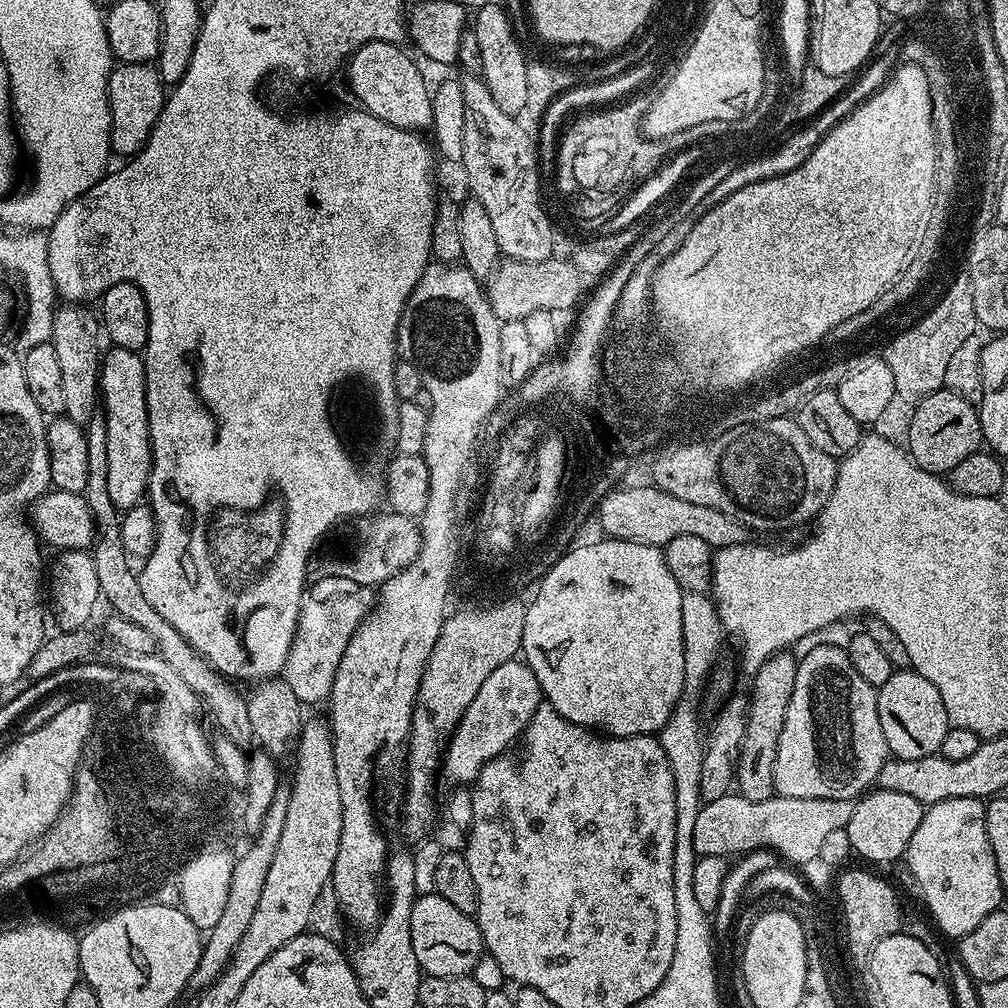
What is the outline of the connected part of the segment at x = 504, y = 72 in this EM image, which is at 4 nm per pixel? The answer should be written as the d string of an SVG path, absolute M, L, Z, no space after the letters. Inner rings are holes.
M486 2L475 9L470 30L478 38L478 50L482 58L482 70L479 75L486 82L490 94L494 96L494 102L498 102L498 107L506 114L516 116L525 105L526 66L530 60L529 57L524 57L524 48L512 29L512 20L508 17L507 10L500 4Z

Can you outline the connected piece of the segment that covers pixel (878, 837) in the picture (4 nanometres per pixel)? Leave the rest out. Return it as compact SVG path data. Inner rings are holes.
M877 787L861 795L855 806L847 827L853 853L876 864L888 864L899 856L901 859L907 853L910 838L914 838L914 830L918 830L918 822L922 822L925 805L920 804L918 798L910 798L910 794Z

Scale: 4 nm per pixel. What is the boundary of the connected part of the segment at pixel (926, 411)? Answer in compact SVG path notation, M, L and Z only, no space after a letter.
M942 387L939 392L922 398L915 403L911 412L906 451L922 470L946 474L954 470L962 458L970 458L970 454L981 451L983 434L979 426L977 405L954 394L949 388Z

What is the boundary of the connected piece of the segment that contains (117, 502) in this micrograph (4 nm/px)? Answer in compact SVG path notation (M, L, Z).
M109 347L103 353L100 362L100 400L106 414L106 459L110 461L110 470L106 473L106 490L110 490L110 502L121 510L132 508L145 499L148 491L148 479L152 473L152 443L148 429L148 407L146 406L146 370L144 358L140 352L131 352L125 348Z

